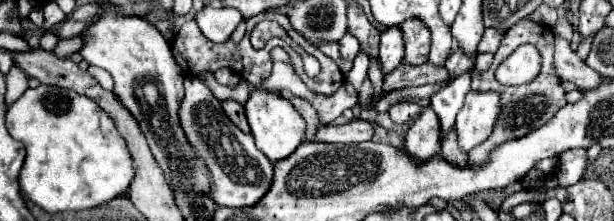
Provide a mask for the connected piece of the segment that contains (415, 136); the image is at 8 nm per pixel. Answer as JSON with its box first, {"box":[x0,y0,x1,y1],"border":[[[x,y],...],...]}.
{"box":[404,106,440,162],"border":[[[428,106],[420,118],[410,126],[404,138],[404,152],[416,162],[434,158],[440,150],[440,124],[434,110]]]}

